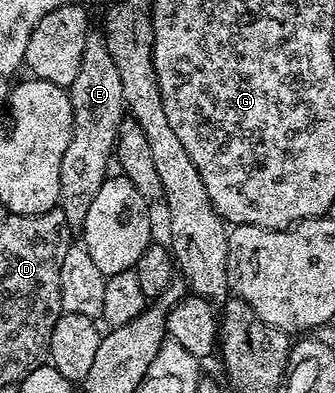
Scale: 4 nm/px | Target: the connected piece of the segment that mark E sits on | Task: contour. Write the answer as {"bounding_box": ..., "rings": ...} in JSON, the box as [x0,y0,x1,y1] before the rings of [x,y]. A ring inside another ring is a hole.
{"bounding_box":[58,35,127,229],"rings":[[[90,35],[83,46],[83,62],[75,82],[68,88],[73,129],[71,142],[67,142],[67,151],[63,153],[63,162],[59,166],[58,205],[67,218],[70,229],[84,229],[87,210],[99,194],[99,186],[110,175],[111,161],[115,156],[117,135],[122,120],[126,119],[127,109],[123,98],[123,82],[119,79],[119,70],[115,70],[115,60],[107,50],[100,35]]]}

